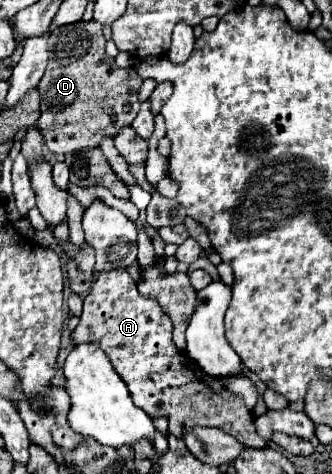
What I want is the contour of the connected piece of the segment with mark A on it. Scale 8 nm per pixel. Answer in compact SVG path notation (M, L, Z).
M124 268L110 270L110 272L98 272L96 282L92 284L90 294L84 298L84 310L80 316L78 326L72 330L72 342L98 342L104 350L104 354L110 358L114 370L118 376L126 382L130 396L138 408L142 408L152 418L164 416L170 424L170 434L176 438L182 438L184 432L188 432L194 426L212 426L220 428L226 434L238 438L238 442L246 444L248 448L264 448L266 440L262 440L254 432L254 420L250 416L250 410L244 406L242 398L234 396L224 388L224 384L215 377L206 375L195 363L186 357L186 352L180 352L172 342L172 320L162 312L156 300L148 300L140 296L136 282L130 278L130 274Z

